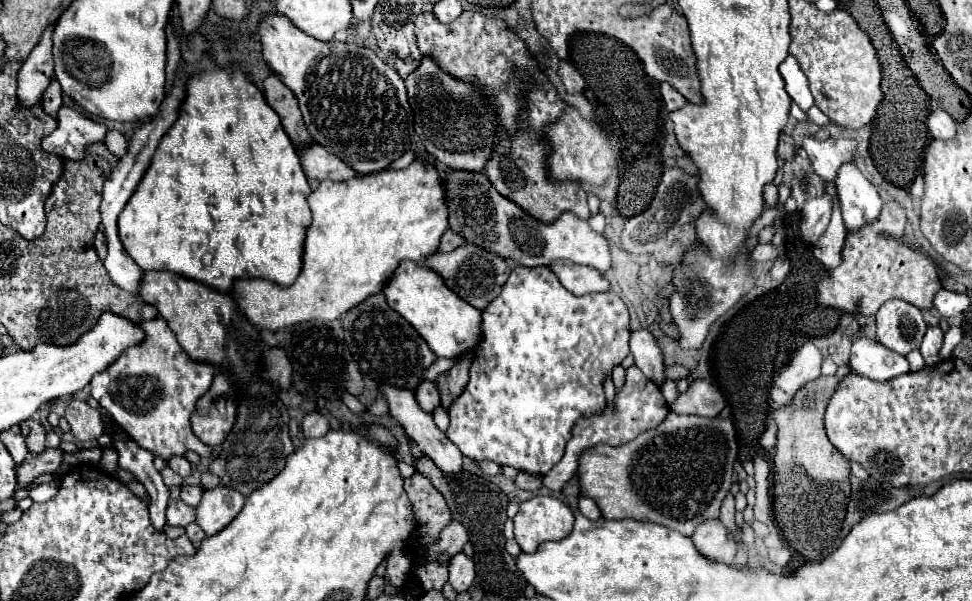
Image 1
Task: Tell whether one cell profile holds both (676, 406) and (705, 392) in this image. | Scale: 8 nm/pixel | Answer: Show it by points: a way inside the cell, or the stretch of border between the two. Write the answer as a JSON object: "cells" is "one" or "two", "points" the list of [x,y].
{"cells":"one","points":[[693,401]]}

